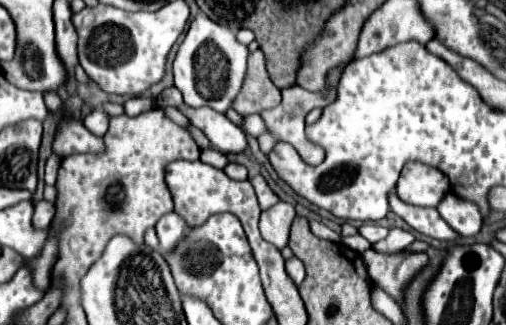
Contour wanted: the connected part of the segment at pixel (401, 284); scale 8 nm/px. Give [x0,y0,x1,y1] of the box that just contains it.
[363,249,427,301]

